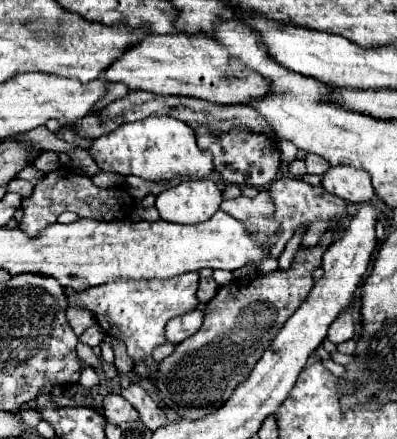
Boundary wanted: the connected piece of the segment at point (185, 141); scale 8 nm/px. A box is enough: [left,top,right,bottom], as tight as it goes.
[89,117,213,181]

